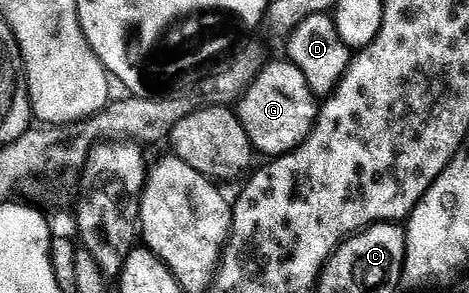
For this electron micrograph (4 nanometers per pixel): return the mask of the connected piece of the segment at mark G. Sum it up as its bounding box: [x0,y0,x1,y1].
[236,59,320,158]

